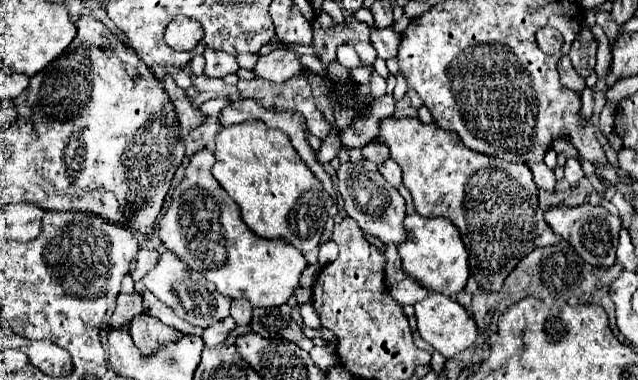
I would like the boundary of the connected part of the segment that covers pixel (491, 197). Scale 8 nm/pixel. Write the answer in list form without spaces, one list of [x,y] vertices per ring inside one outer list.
[[[385,117],[385,119],[381,119],[381,121],[379,121],[379,135],[377,135],[373,141],[381,141],[383,145],[387,145],[387,147],[391,149],[391,159],[393,159],[393,161],[401,167],[401,171],[403,171],[403,185],[409,189],[417,213],[419,213],[421,217],[447,217],[449,221],[453,221],[453,223],[457,225],[457,229],[459,229],[459,233],[461,233],[461,239],[463,239],[463,243],[465,243],[467,251],[469,251],[471,275],[479,281],[479,285],[481,285],[483,291],[499,291],[501,285],[503,285],[503,281],[507,279],[507,275],[509,275],[509,273],[517,267],[517,263],[519,263],[527,253],[531,253],[533,249],[545,247],[545,245],[559,245],[561,237],[555,235],[555,233],[549,229],[549,225],[545,223],[545,219],[543,219],[543,211],[539,209],[539,203],[537,203],[537,193],[539,193],[539,189],[537,189],[537,185],[533,183],[533,173],[531,173],[531,169],[529,169],[527,165],[523,165],[523,163],[507,163],[507,161],[503,161],[503,159],[493,159],[493,157],[481,155],[481,153],[477,153],[477,151],[471,151],[469,147],[465,147],[465,145],[461,143],[461,139],[457,137],[455,131],[447,131],[447,129],[437,127],[437,125],[425,125],[425,123],[421,123],[417,117]]]

